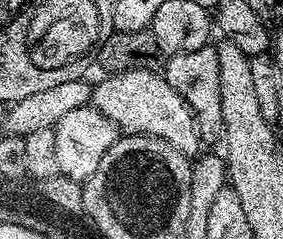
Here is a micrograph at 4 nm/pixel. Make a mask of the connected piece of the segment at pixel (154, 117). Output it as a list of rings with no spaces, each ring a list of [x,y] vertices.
[[[124,70],[107,75],[92,88],[92,104],[111,120],[123,133],[131,136],[160,136],[164,142],[176,146],[184,155],[199,155],[200,137],[192,110],[172,90],[165,75],[158,70]]]

